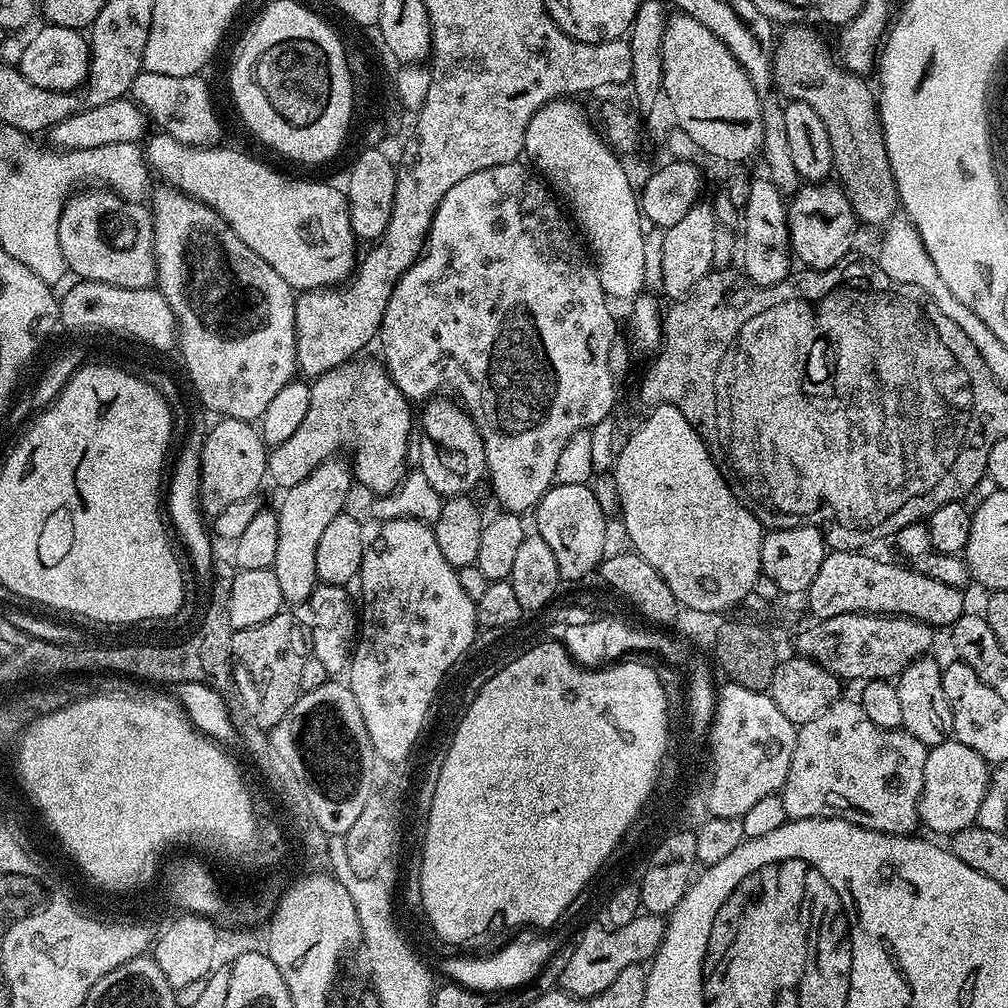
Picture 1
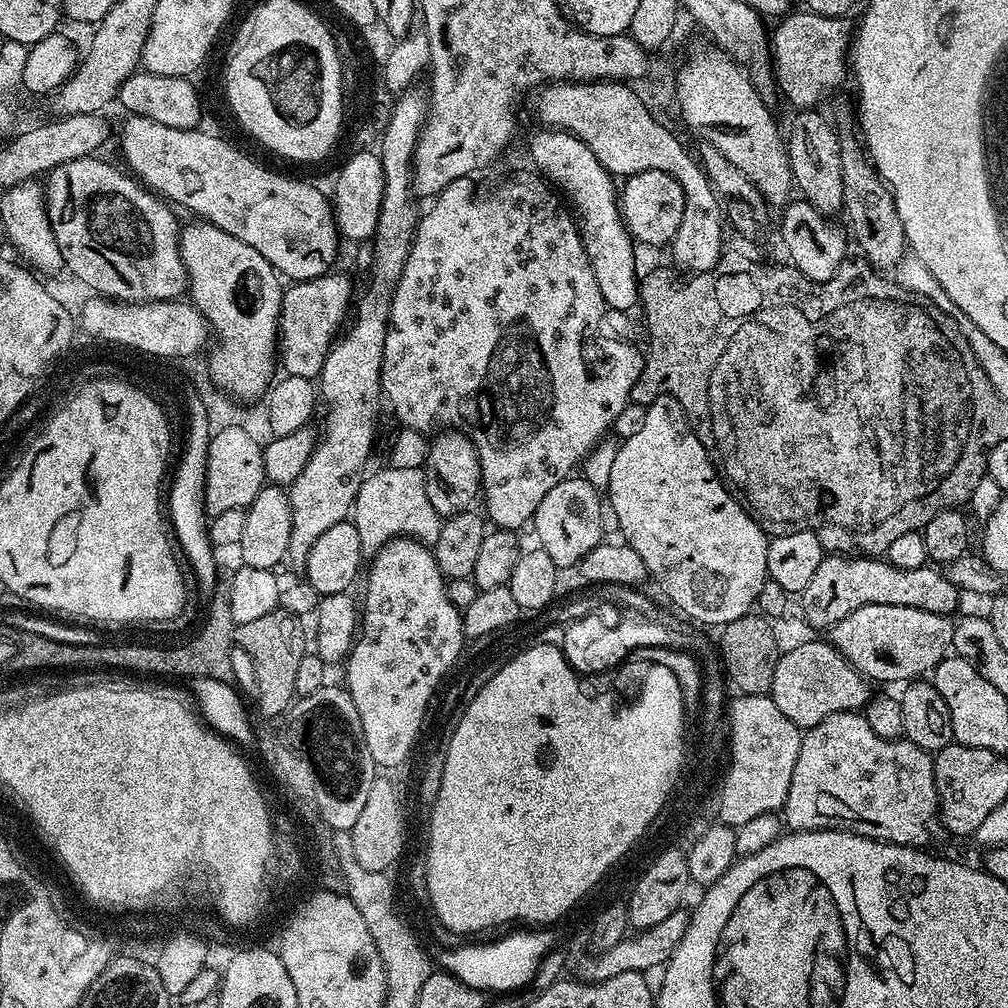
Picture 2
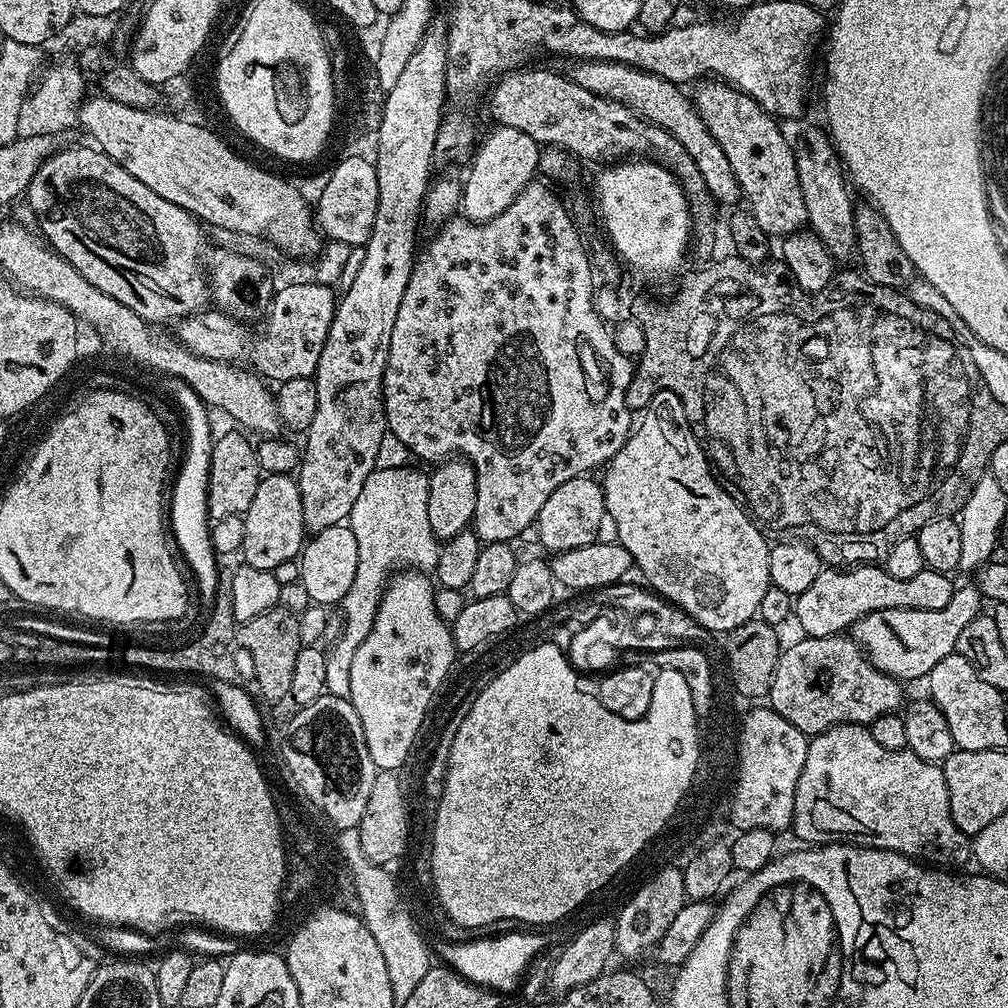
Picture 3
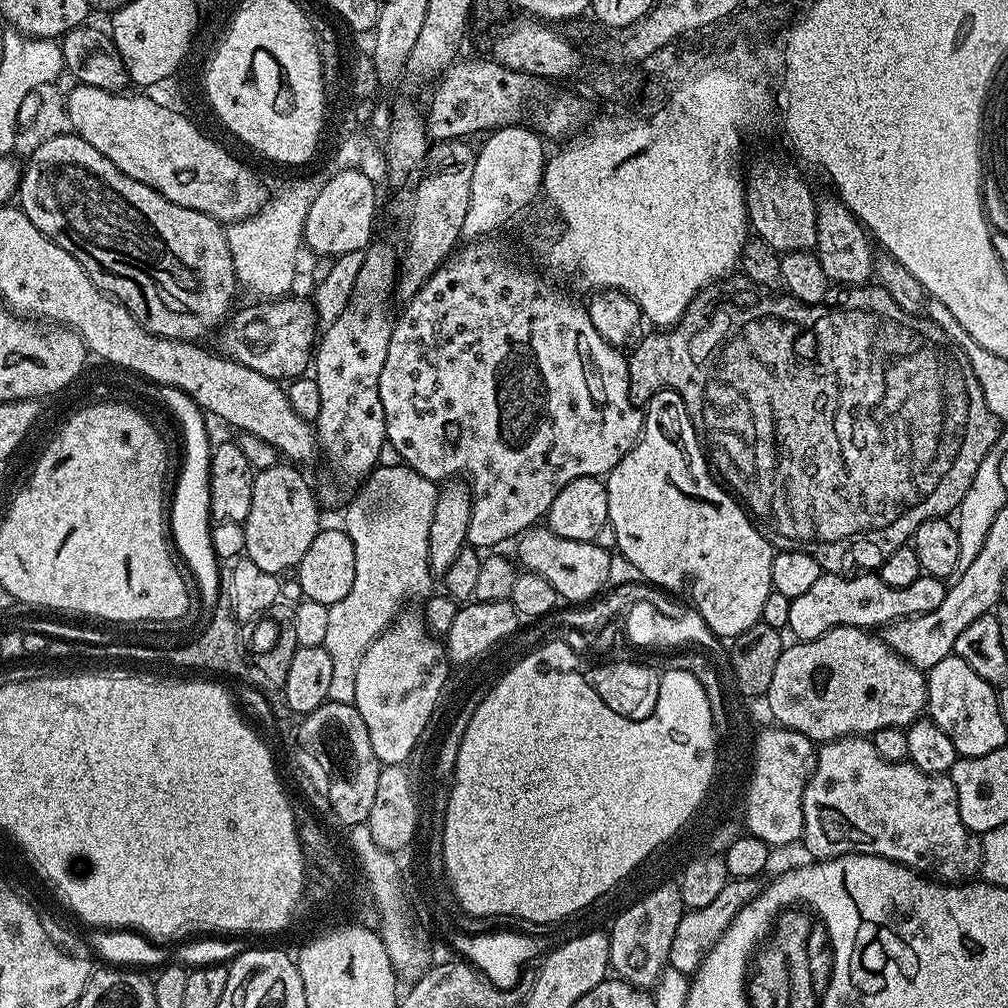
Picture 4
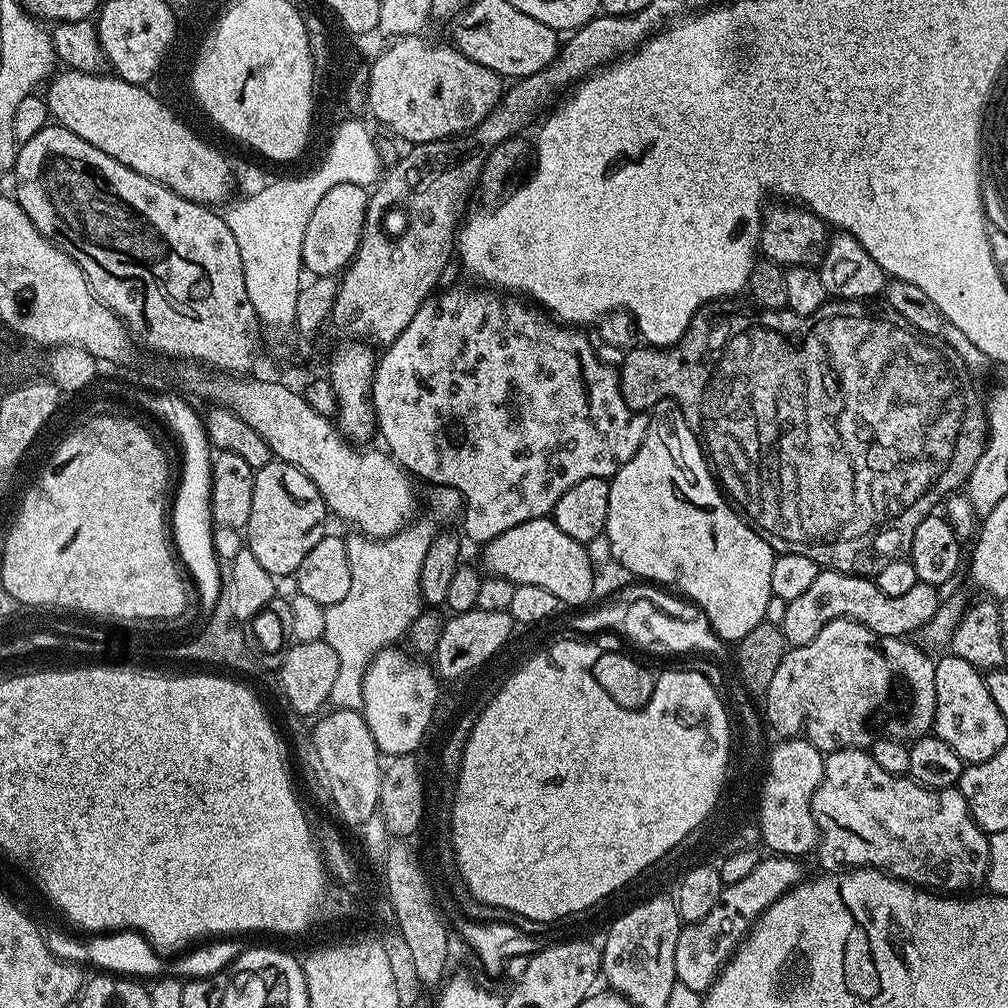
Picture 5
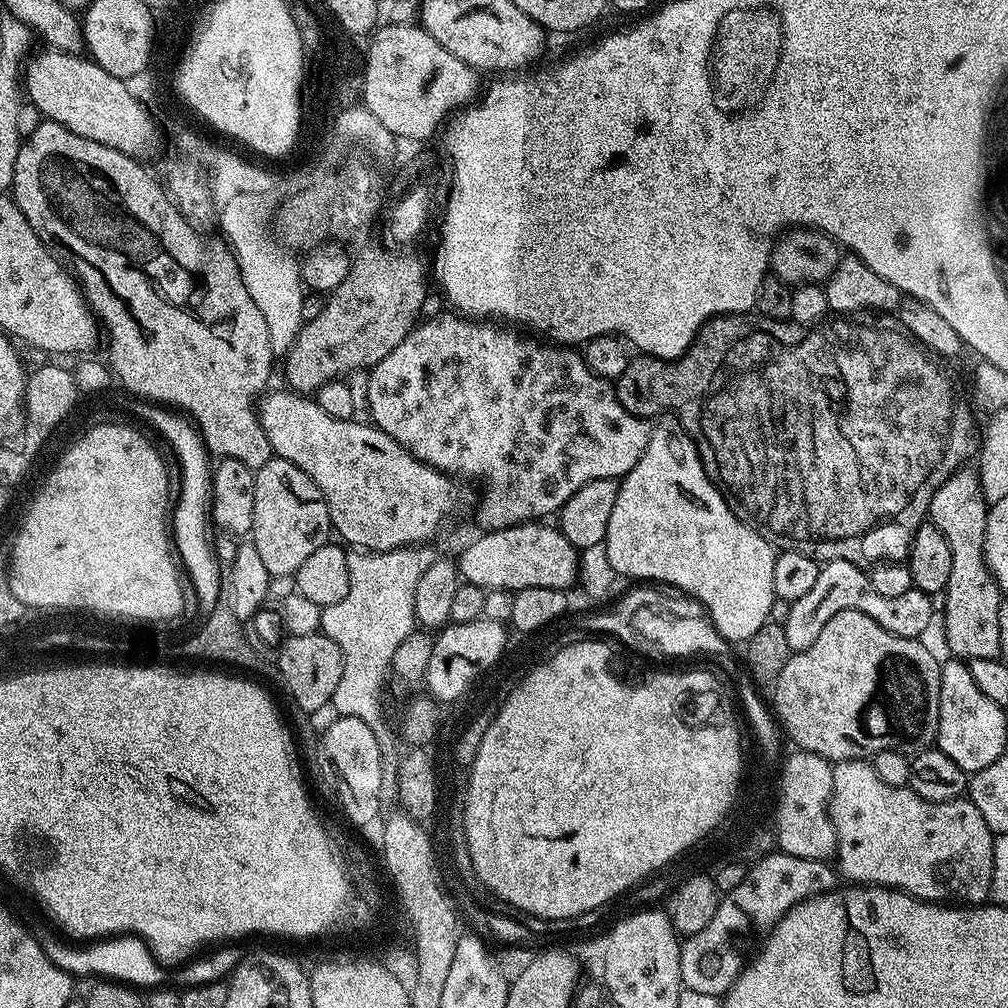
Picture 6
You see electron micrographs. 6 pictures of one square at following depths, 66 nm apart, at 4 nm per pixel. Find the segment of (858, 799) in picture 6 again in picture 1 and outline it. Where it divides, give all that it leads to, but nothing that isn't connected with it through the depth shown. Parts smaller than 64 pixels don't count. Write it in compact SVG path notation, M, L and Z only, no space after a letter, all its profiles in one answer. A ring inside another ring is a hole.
M855 699L836 700L826 711L818 714L818 718L810 718L810 722L799 725L788 781L779 793L788 820L833 816L895 836L915 833L920 824L918 802L922 794L922 772L926 770L928 749L929 745L918 742L900 728L874 726L866 710L862 710Z

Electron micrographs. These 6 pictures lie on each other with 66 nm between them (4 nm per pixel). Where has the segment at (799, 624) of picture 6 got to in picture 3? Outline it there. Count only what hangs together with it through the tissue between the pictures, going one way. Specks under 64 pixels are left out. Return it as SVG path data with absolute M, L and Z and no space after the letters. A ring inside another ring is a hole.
M828 566L820 571L818 578L814 578L814 582L794 600L794 620L800 623L801 633L804 636L813 636L814 638L822 638L823 636L835 636L843 633L845 630L851 629L854 622L858 622L858 618L862 618L866 614L874 614L878 610L886 610L887 608L909 608L910 610L942 610L942 606L946 606L950 602L952 593L954 591L953 577L947 572L935 572L929 568L924 568L918 574L914 574L914 578L893 578L892 575L886 574L886 570L882 566L852 566L849 572L840 572L844 570L837 570L835 567Z

